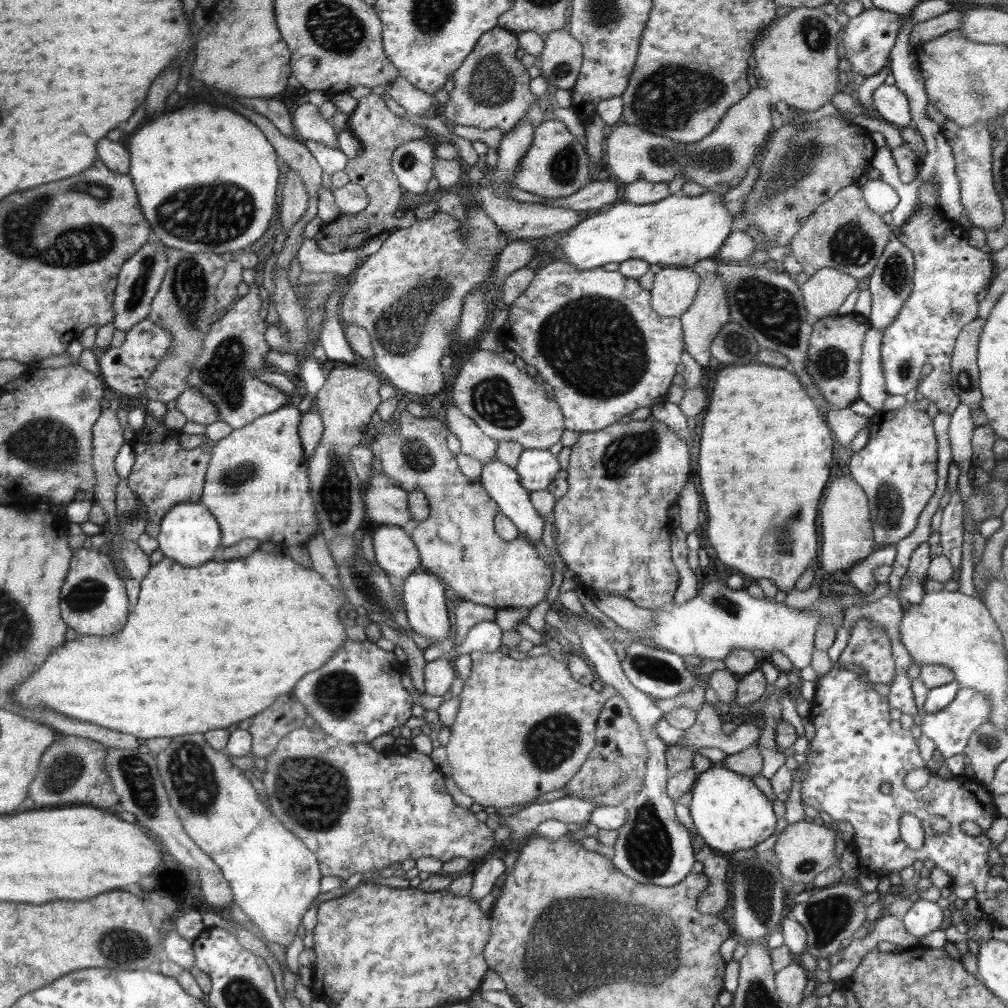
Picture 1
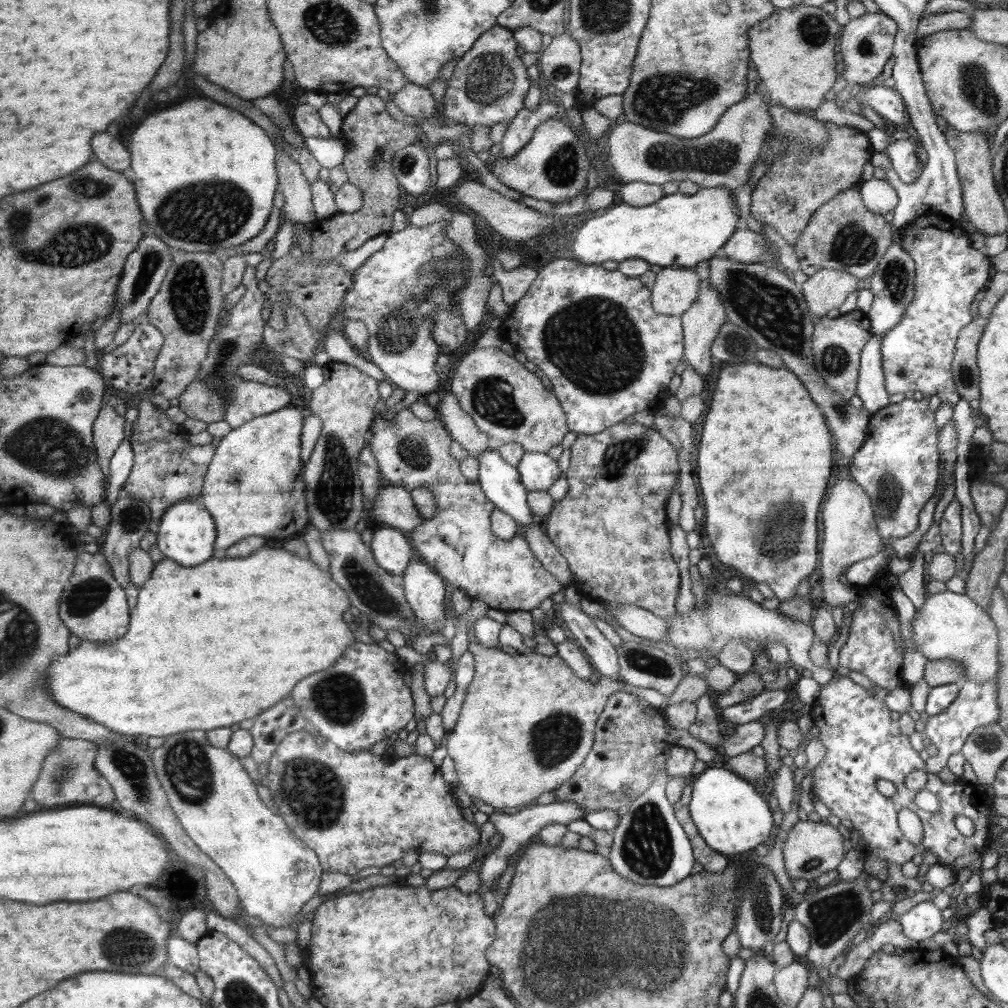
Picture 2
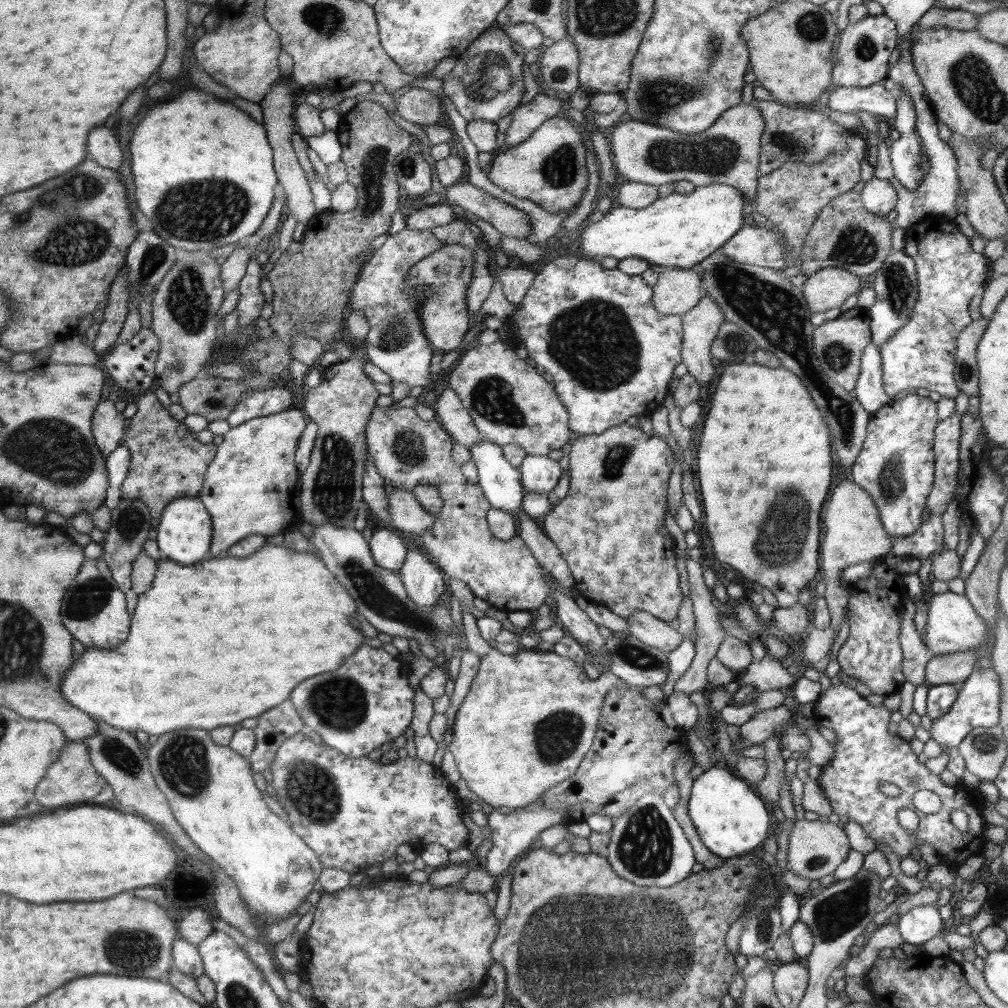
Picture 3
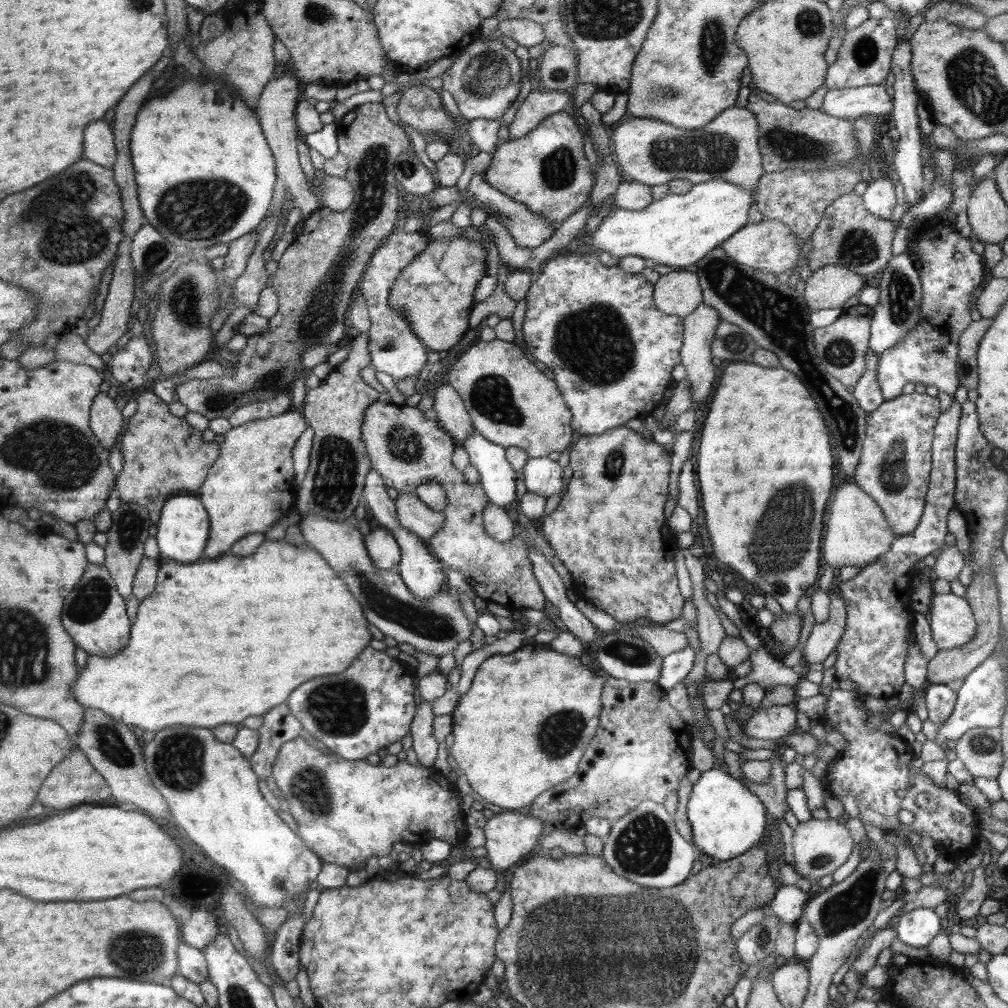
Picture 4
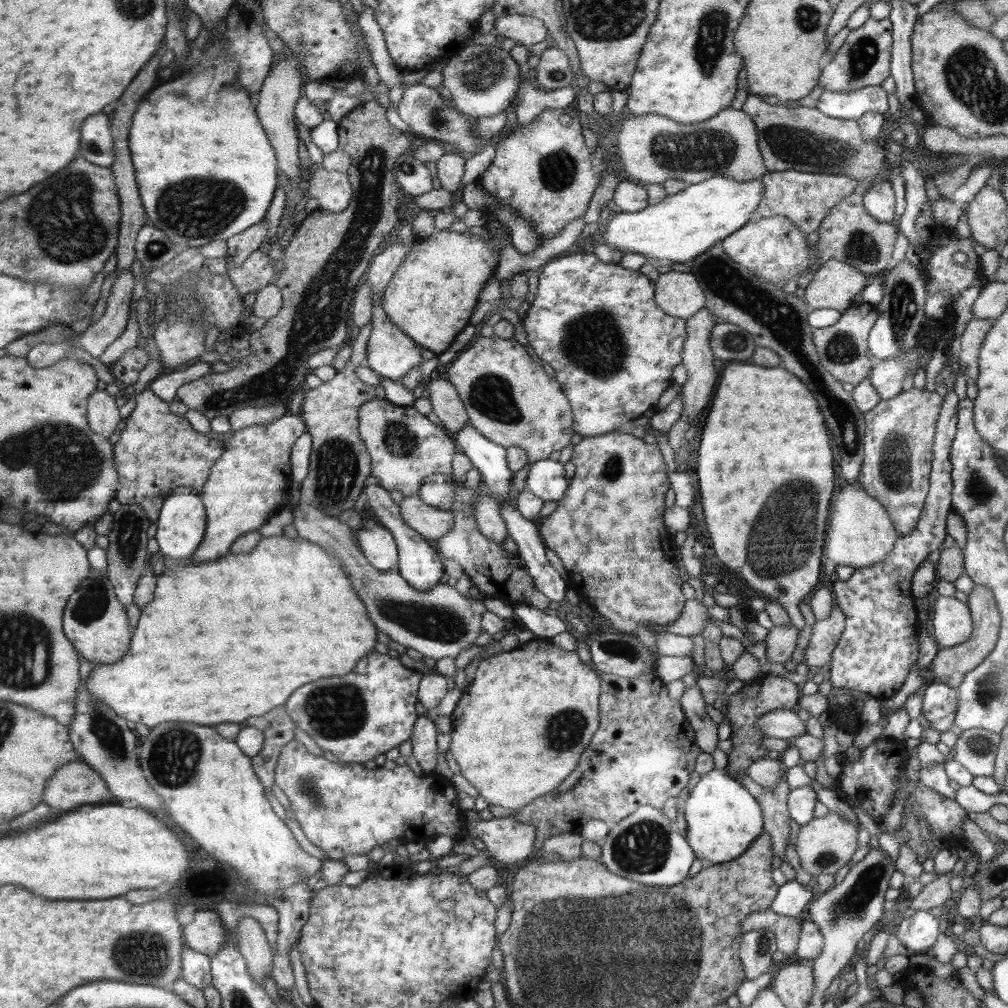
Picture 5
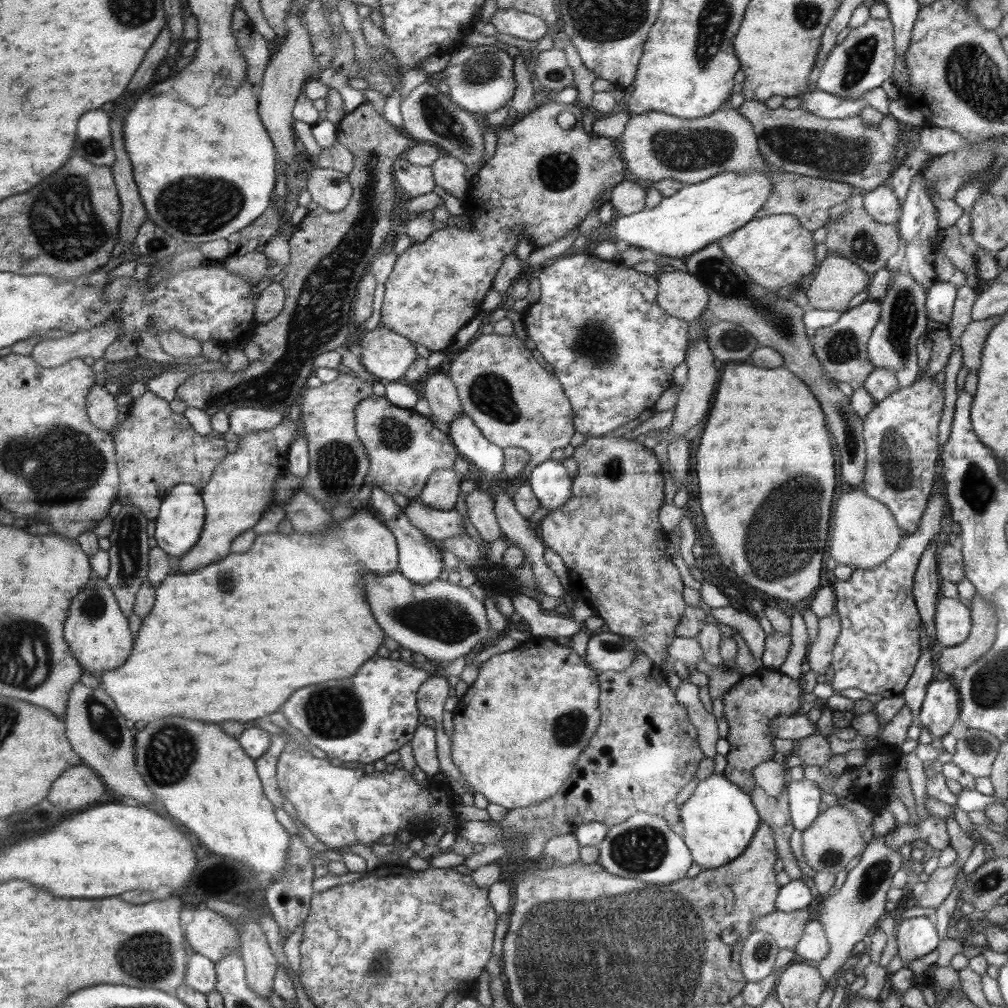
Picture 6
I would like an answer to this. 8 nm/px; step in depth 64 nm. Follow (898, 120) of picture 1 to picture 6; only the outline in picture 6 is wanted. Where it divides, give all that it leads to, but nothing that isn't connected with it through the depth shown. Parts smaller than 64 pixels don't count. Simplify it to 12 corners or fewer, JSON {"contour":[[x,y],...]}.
{"contour":[[881,86],[860,98],[840,98],[812,89],[801,107],[828,119],[860,115],[863,108],[887,115],[890,100]]}

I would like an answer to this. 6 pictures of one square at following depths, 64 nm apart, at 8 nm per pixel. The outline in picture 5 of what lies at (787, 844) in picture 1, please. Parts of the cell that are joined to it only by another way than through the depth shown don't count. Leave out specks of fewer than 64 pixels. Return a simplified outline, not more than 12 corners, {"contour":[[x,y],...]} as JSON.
{"contour":[[828,812],[800,827],[807,873],[835,875],[859,847],[857,829]]}

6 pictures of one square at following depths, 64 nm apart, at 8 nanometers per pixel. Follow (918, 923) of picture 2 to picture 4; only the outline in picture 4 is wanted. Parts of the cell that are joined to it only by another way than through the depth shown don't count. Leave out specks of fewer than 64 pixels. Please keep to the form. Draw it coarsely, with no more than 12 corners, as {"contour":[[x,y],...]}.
{"contour":[[934,909],[901,914],[898,940],[924,948],[947,923]]}

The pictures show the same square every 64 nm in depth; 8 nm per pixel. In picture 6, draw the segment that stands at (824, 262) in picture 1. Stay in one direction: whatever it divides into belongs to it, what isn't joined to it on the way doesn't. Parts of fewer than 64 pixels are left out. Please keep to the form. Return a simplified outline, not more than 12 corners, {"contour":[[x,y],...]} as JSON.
{"contour":[[863,195],[828,222],[825,244],[872,275],[898,252],[895,223],[876,222]]}

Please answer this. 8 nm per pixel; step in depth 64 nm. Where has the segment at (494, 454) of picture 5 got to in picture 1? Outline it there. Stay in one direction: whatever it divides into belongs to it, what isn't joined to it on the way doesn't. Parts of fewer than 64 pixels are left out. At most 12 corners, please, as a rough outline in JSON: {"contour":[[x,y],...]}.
{"contour":[[494,457],[479,480],[499,512],[531,543],[544,519],[515,469]]}

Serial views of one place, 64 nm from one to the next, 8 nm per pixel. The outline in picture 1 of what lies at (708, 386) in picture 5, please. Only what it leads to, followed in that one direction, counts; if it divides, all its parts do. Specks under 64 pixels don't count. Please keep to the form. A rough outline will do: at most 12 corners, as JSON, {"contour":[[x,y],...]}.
{"contour":[[715,258],[690,270],[700,278],[681,316],[683,342],[702,368],[728,323],[728,291]]}

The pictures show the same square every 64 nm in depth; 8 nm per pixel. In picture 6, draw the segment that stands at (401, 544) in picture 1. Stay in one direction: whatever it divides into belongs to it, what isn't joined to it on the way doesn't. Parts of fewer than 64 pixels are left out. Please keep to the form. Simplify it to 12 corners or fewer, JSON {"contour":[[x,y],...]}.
{"contour":[[369,508],[172,571],[128,660],[130,723],[267,718],[383,645]]}

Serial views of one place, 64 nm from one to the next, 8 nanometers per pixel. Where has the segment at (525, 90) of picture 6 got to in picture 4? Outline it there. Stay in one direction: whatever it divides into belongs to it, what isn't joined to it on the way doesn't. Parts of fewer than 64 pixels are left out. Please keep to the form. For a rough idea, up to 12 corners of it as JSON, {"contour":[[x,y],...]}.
{"contour":[[530,91],[509,127],[527,135],[545,116],[572,108],[571,91]]}

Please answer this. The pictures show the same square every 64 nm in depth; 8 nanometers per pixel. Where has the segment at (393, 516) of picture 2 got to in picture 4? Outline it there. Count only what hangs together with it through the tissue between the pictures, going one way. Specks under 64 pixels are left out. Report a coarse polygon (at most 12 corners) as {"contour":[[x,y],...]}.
{"contour":[[415,492],[399,493],[398,522],[423,540],[444,524]]}

